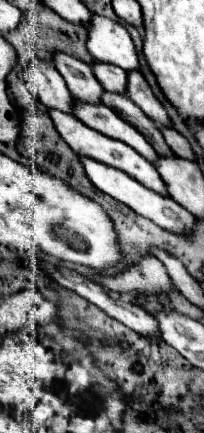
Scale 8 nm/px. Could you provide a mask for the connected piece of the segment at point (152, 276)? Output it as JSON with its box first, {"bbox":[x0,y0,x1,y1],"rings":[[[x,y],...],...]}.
{"bbox":[90,256,174,294],"rings":[[[142,256],[134,264],[126,266],[122,272],[108,276],[108,274],[94,274],[90,276],[94,282],[106,286],[108,290],[116,290],[120,294],[132,292],[170,292],[174,288],[172,280],[168,280],[164,272],[164,264],[154,256]]]}

